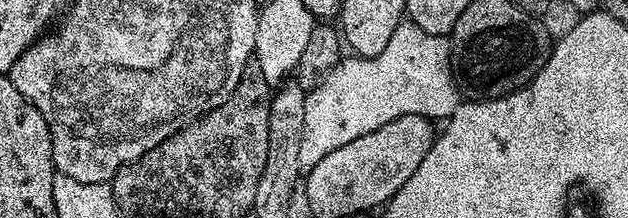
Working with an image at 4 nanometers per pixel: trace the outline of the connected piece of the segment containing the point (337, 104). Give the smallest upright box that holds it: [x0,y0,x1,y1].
[298,19,462,175]

